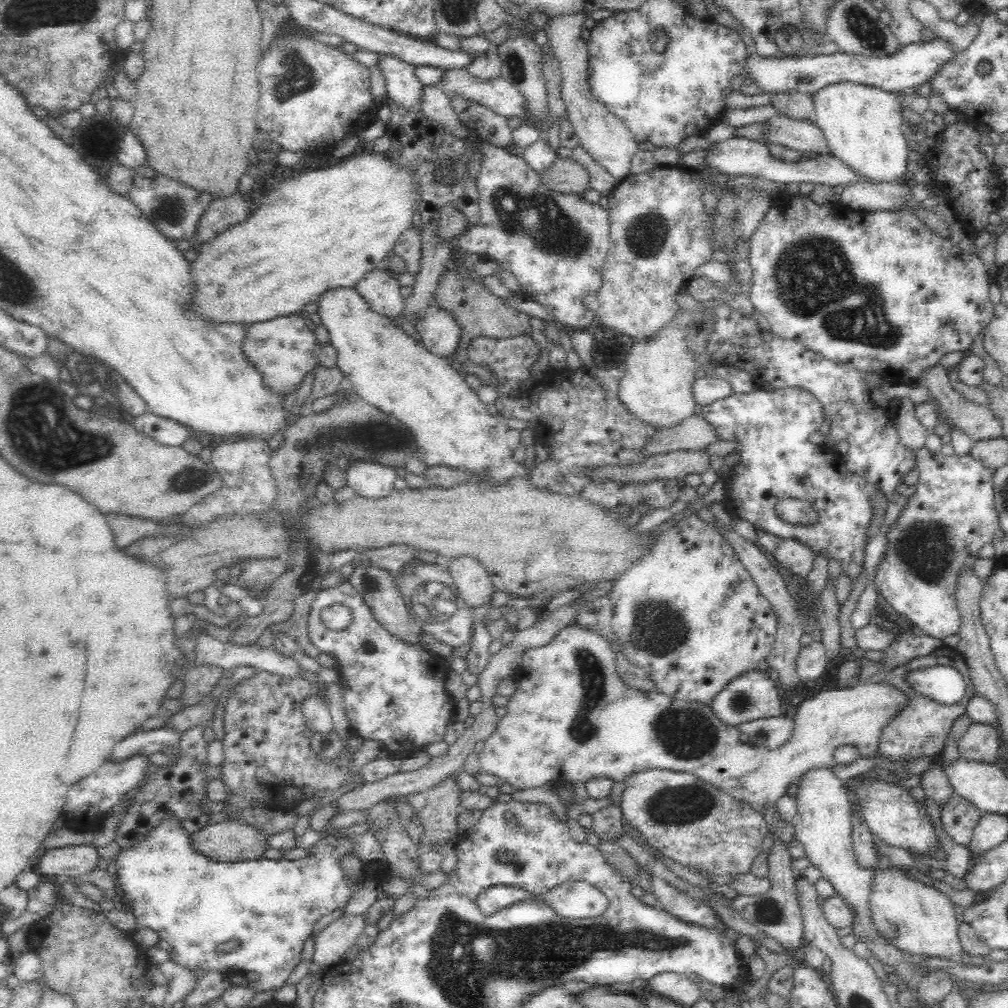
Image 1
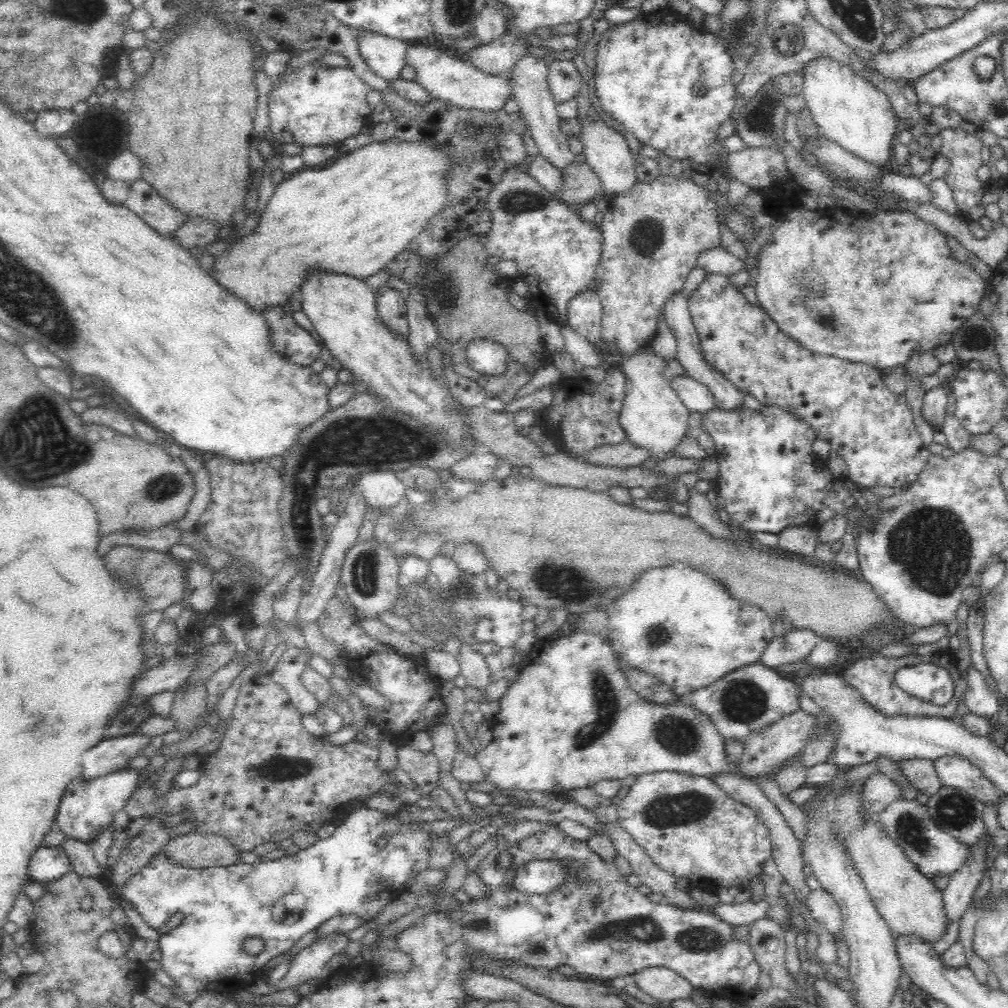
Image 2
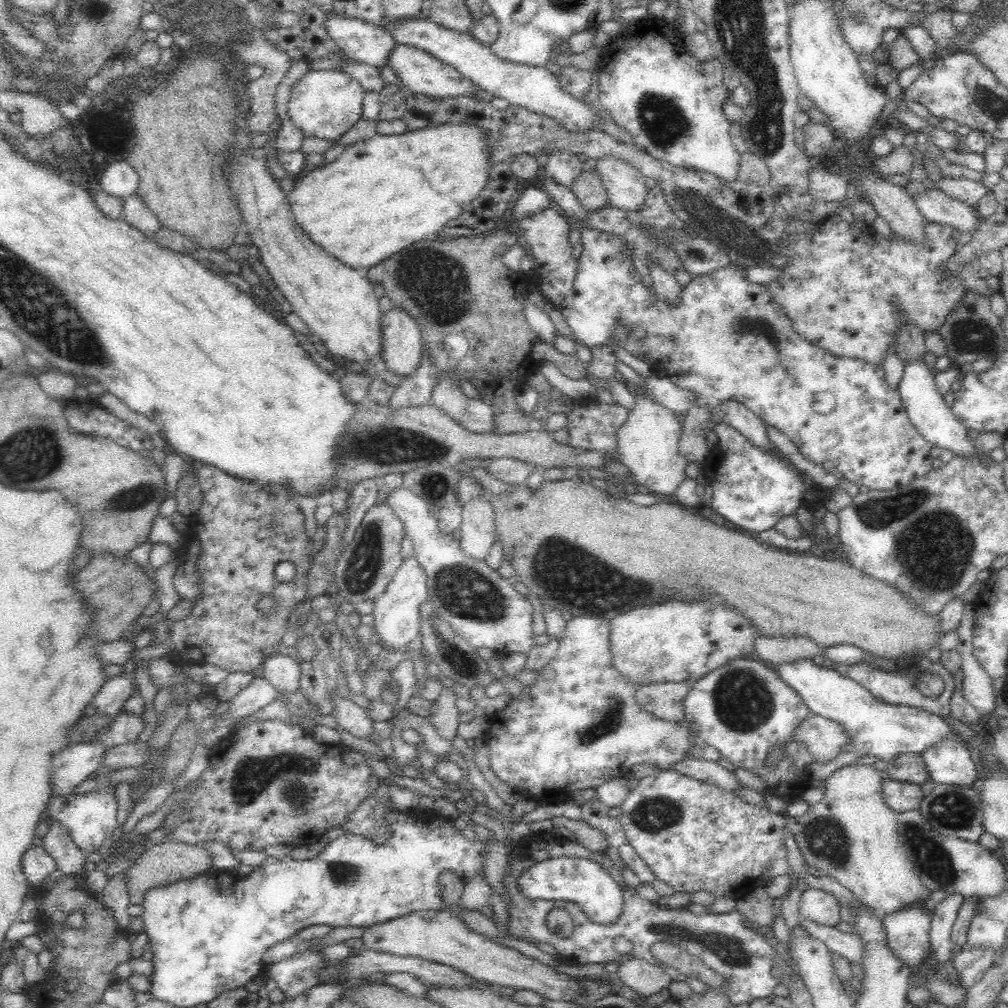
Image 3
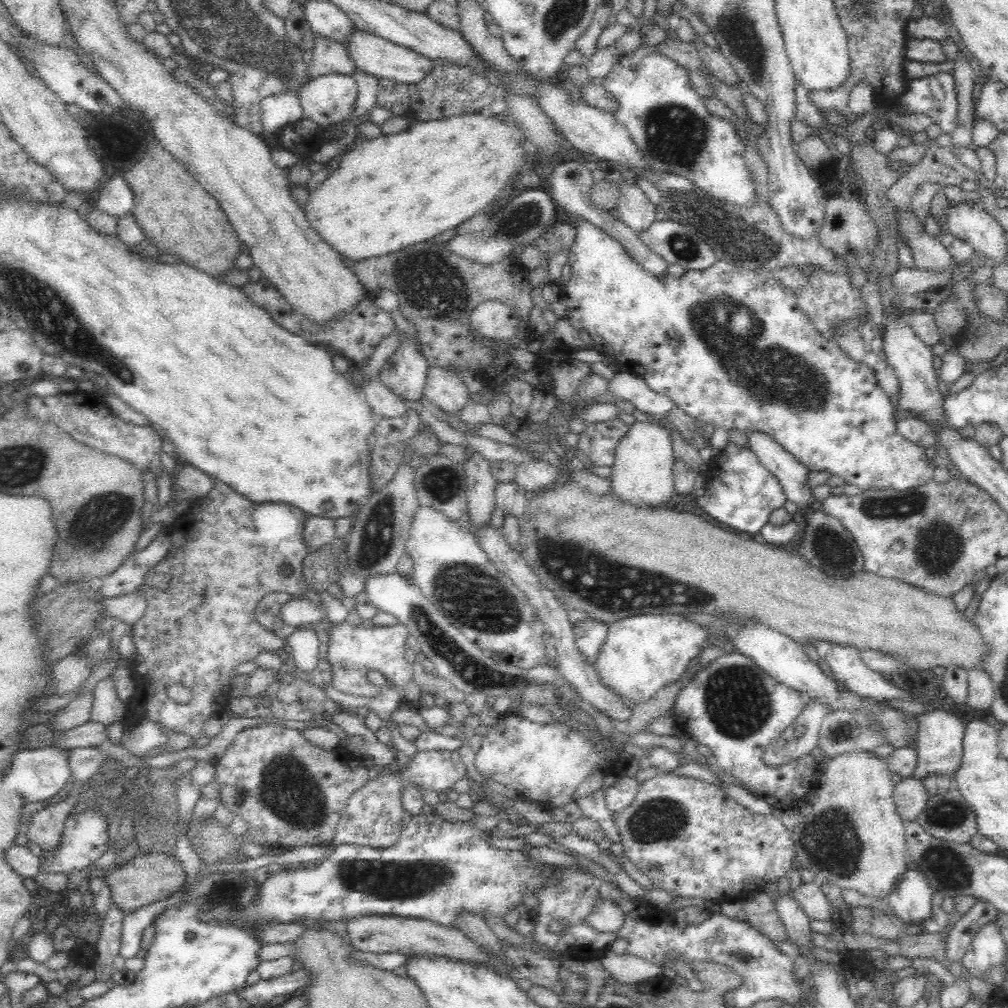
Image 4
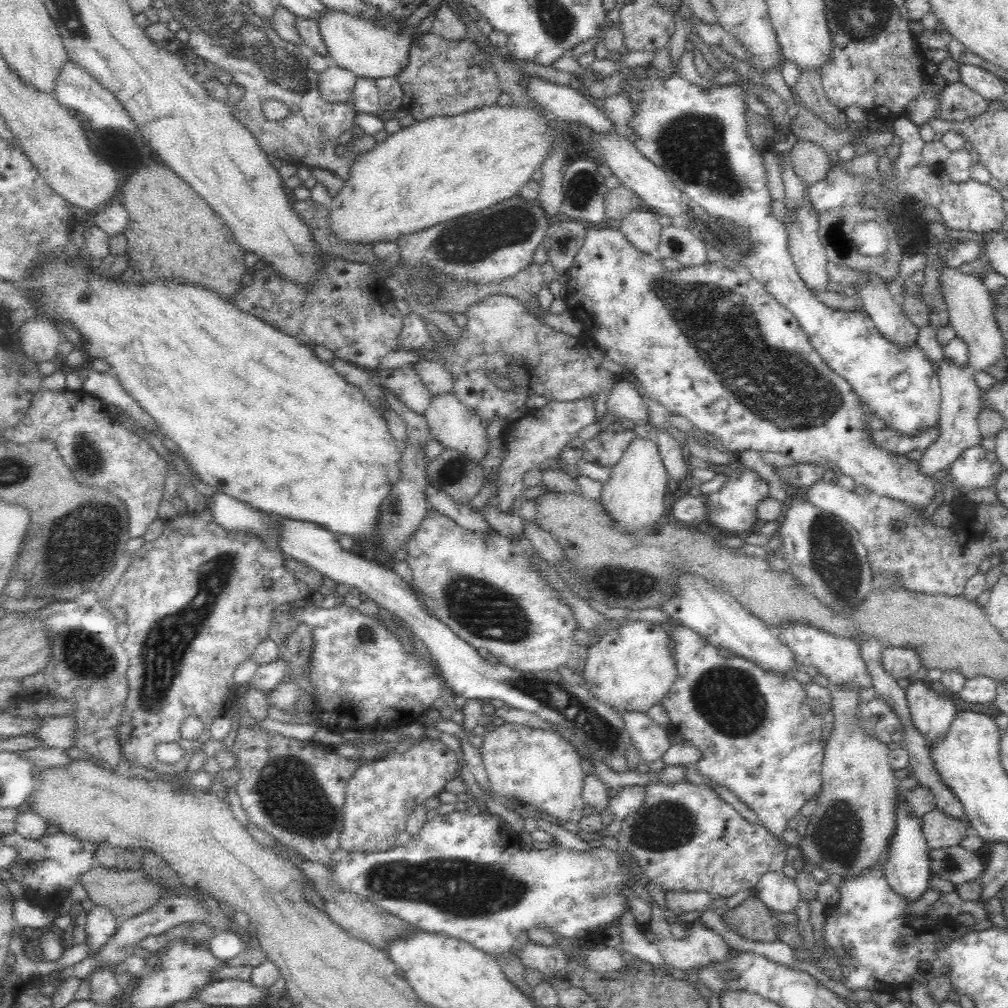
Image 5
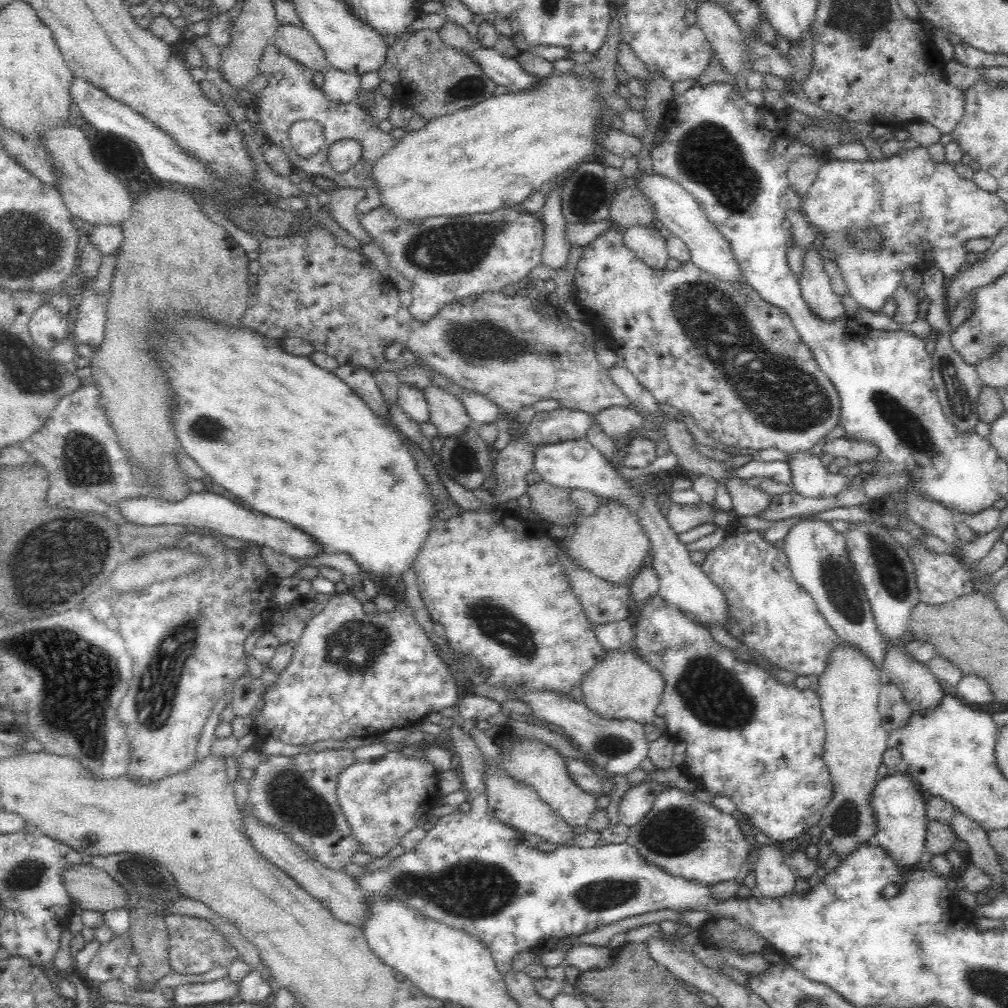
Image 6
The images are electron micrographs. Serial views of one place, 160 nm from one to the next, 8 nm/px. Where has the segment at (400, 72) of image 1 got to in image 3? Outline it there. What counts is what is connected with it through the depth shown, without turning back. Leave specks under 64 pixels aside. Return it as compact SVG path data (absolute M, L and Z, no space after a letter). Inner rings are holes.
M324 12L325 28L336 47L347 58L384 67L388 54L396 42L382 27L372 25L361 18L339 12Z

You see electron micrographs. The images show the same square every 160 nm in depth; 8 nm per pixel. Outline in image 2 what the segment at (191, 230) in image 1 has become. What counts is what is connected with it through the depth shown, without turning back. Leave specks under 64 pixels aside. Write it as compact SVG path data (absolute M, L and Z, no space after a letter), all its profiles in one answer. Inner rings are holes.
M142 179L130 185L130 192L124 205L163 236L169 236L187 221L184 213L174 209Z

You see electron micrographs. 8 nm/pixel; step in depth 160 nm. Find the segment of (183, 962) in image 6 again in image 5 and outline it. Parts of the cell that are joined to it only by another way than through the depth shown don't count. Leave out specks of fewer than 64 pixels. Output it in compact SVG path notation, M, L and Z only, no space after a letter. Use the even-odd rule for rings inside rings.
M190 922L169 928L158 935L150 935L139 942L139 946L155 954L159 948L176 941L192 941L194 945L206 945L216 934L208 923Z

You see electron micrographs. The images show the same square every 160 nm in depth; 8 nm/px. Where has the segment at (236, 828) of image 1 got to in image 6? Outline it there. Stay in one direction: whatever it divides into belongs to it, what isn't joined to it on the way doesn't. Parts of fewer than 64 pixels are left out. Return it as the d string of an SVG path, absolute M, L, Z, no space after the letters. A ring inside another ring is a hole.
M79 863L61 873L61 880L74 907L82 911L98 911L101 914L126 906L131 899L126 896L120 884L117 884L106 872L94 866Z

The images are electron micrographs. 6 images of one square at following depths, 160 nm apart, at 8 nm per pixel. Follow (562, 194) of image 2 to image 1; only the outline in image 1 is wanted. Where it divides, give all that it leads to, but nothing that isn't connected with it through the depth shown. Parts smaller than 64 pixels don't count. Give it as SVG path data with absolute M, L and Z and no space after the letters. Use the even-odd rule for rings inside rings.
M571 156L556 157L548 172L540 175L543 186L562 193L574 193L579 196L589 189L590 173Z

